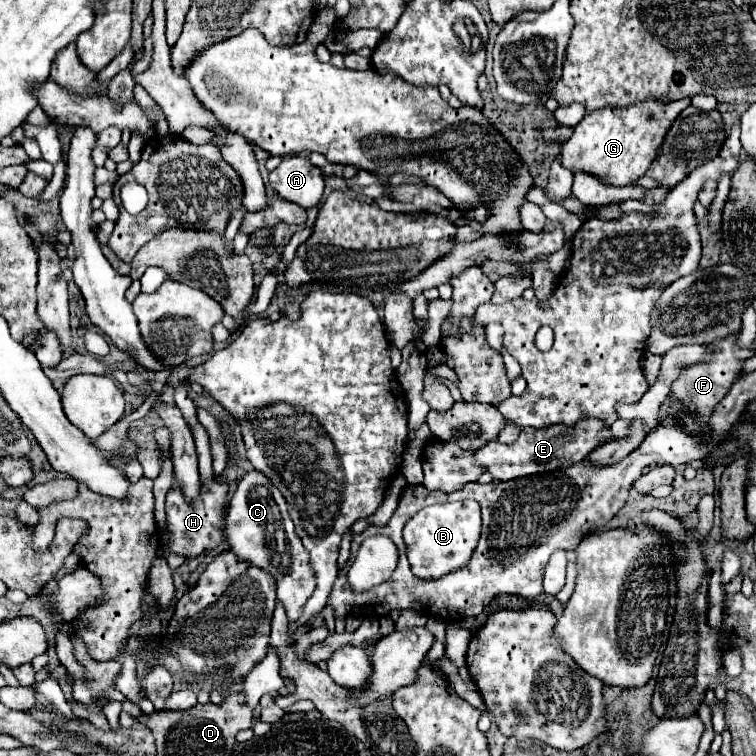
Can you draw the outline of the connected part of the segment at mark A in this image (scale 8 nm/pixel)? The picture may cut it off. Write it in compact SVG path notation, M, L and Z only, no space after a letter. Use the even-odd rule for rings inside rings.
M307 155L283 157L281 165L271 171L269 183L273 191L303 209L315 207L323 197L323 175L321 169L311 165Z

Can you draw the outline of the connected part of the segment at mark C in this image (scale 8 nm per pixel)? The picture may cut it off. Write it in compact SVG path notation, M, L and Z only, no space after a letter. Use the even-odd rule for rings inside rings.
M251 469L243 475L233 493L227 509L227 543L231 551L277 579L277 601L285 607L289 623L301 617L301 607L307 603L309 595L313 595L315 579L313 569L309 567L309 553L305 551L301 539L293 531L293 521L287 511L285 497L281 491L265 477L261 471Z

